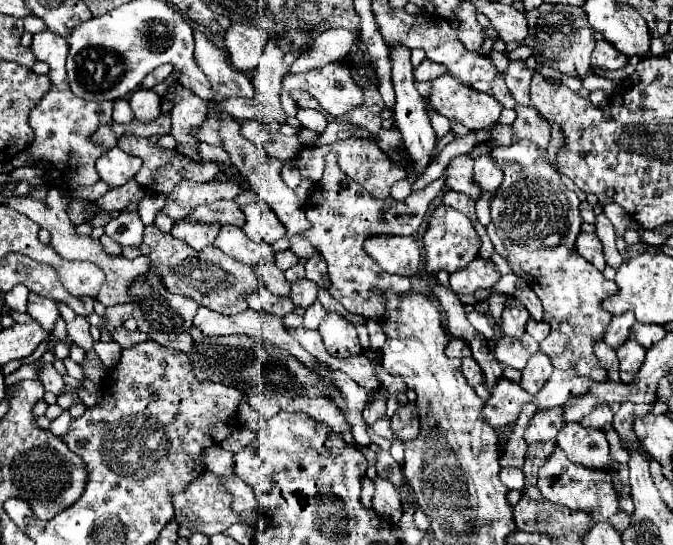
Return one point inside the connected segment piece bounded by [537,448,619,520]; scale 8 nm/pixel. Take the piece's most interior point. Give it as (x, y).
(561, 481)

